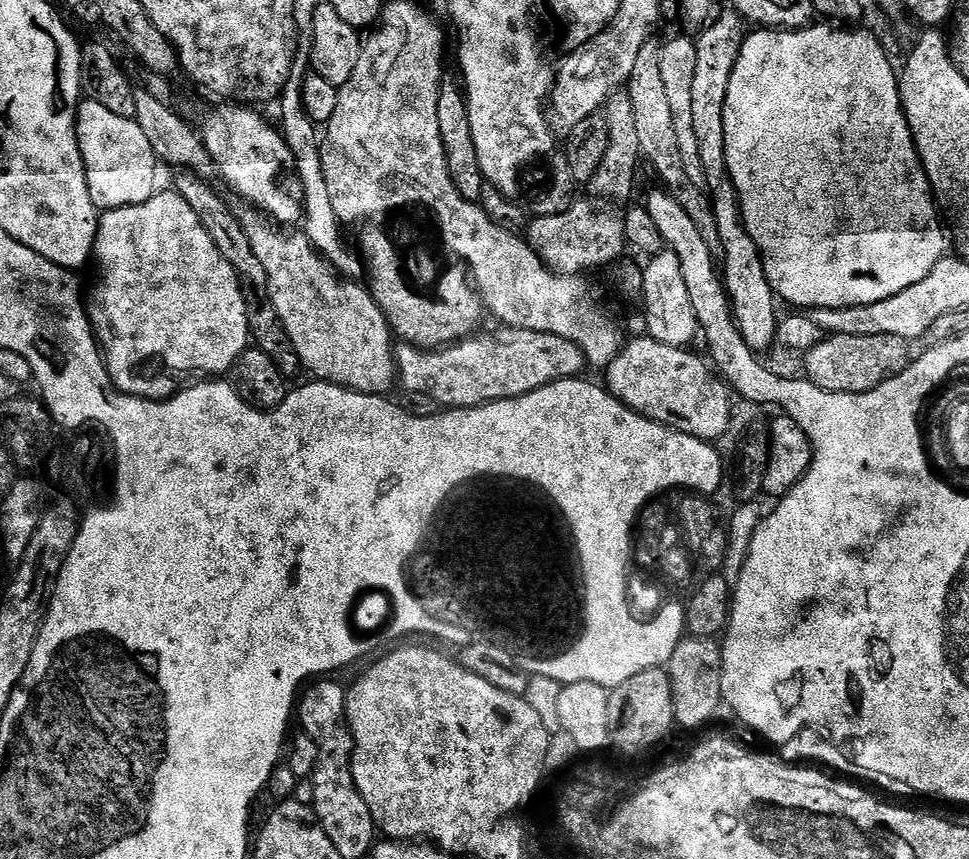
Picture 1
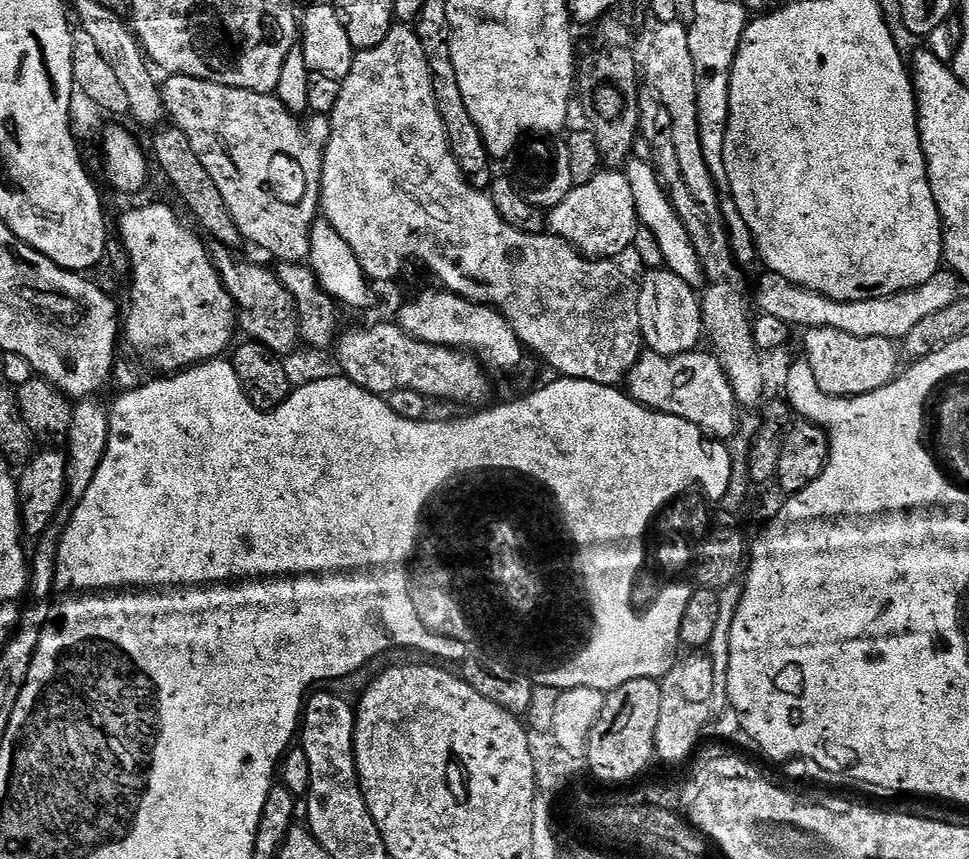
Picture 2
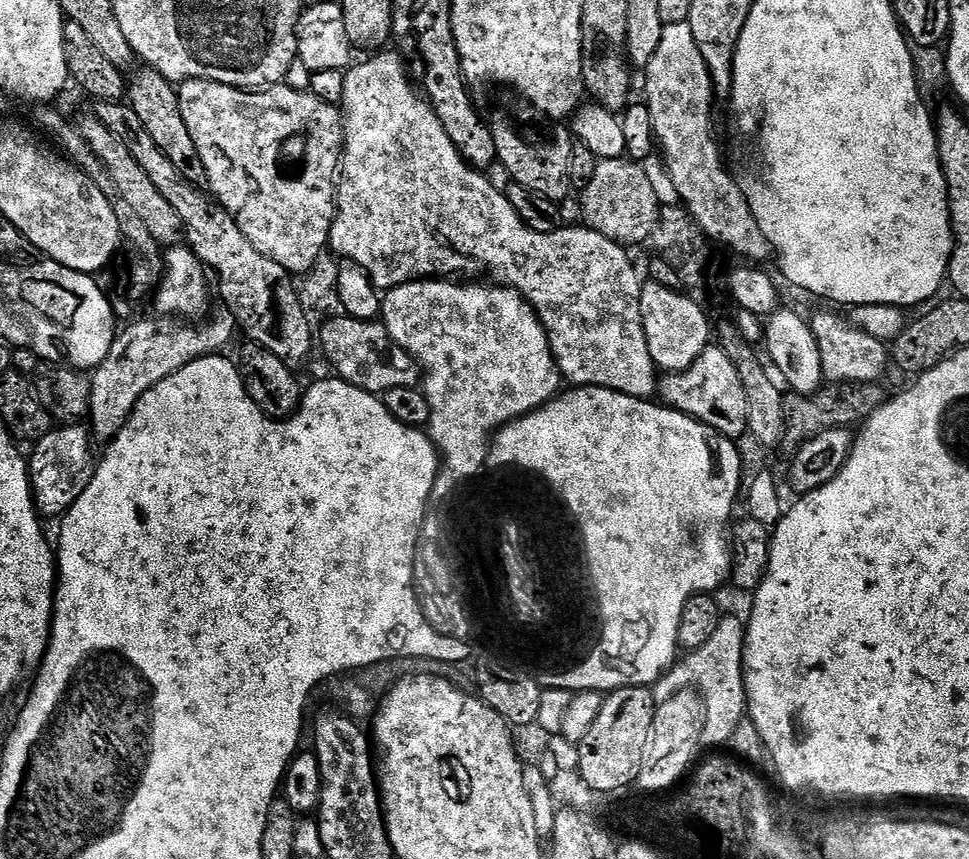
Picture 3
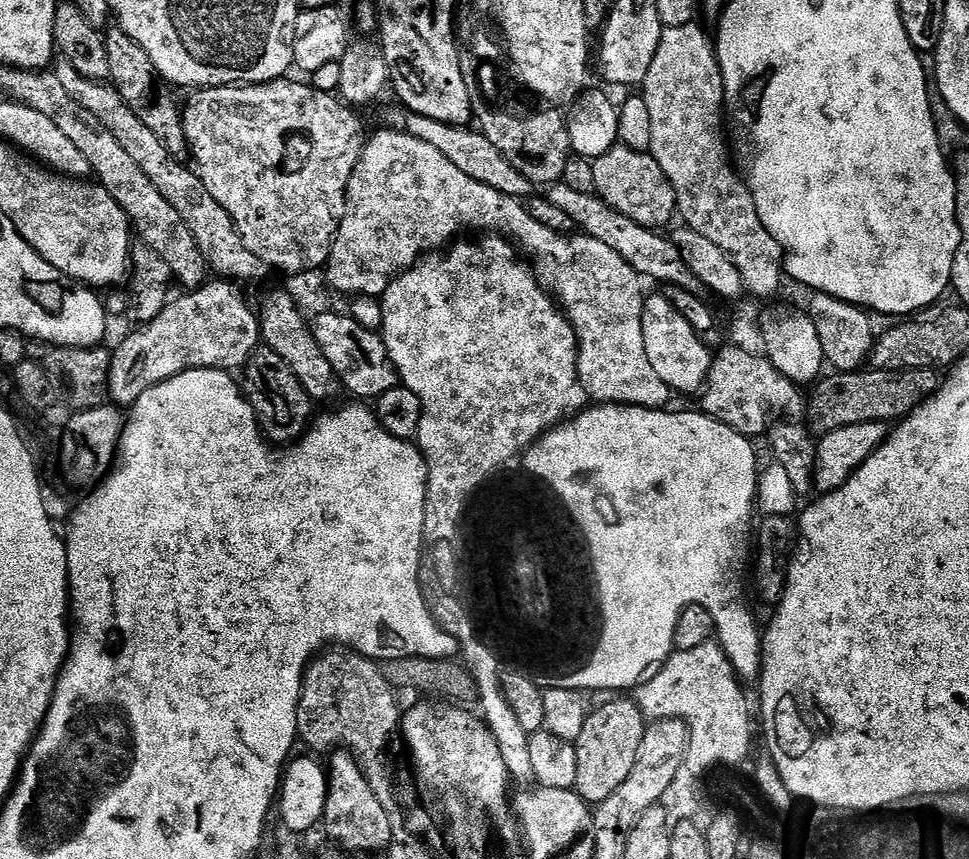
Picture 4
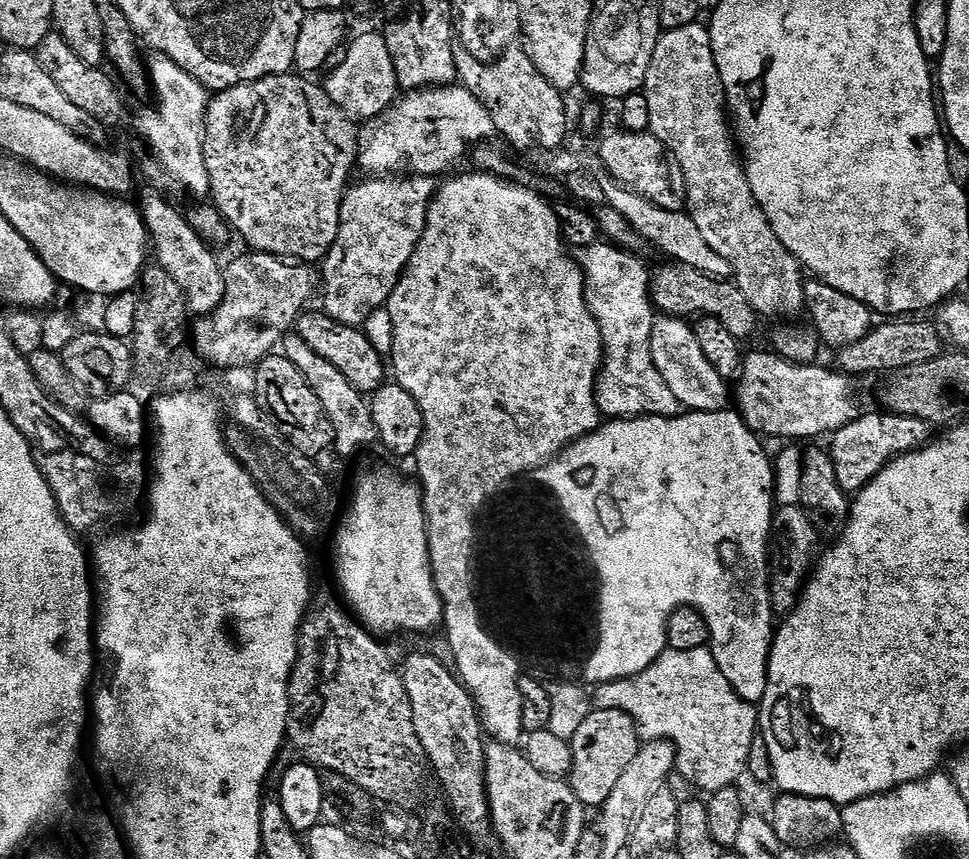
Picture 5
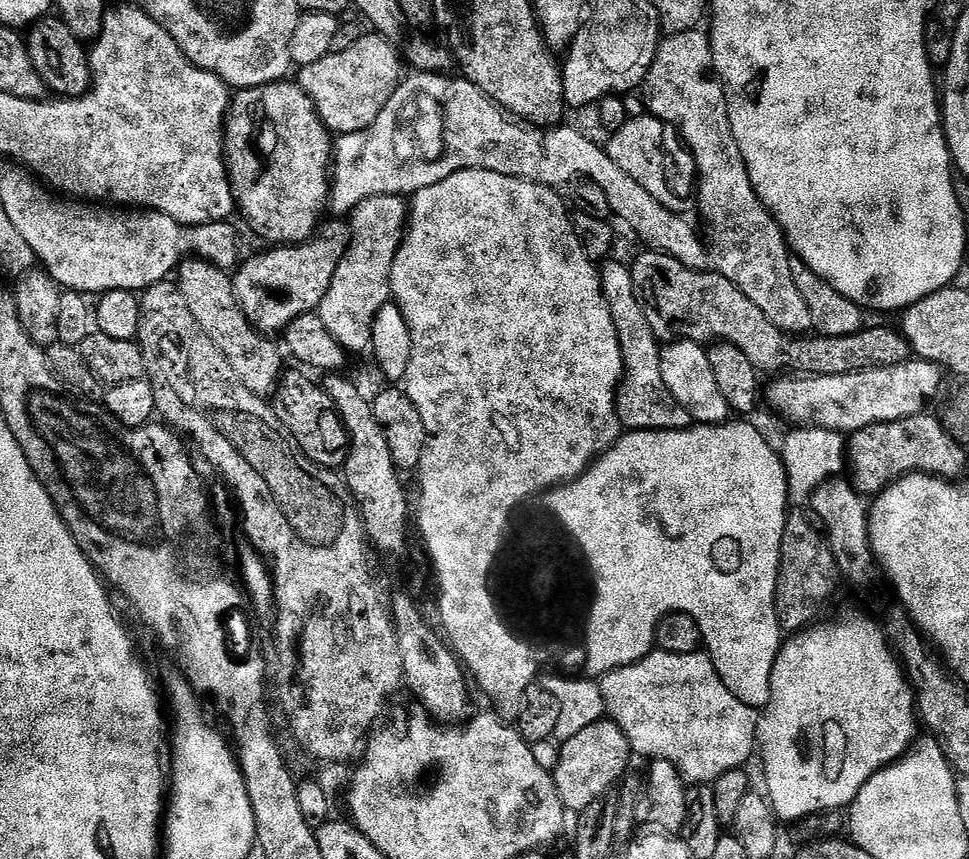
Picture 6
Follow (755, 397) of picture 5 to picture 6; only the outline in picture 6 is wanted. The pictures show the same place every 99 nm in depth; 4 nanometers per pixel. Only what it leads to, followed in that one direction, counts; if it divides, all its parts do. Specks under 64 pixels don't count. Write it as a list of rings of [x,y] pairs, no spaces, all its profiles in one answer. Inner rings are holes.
[[[910,358],[906,363],[898,366],[890,366],[889,368],[867,368],[866,370],[858,370],[850,374],[842,374],[841,376],[813,376],[811,374],[780,374],[775,377],[776,380],[772,385],[766,388],[766,404],[773,408],[780,416],[785,416],[792,423],[792,426],[811,426],[813,428],[828,428],[831,432],[839,432],[841,434],[851,434],[862,430],[866,426],[874,426],[875,424],[889,424],[890,422],[898,422],[905,420],[911,416],[921,415],[925,411],[924,408],[936,395],[940,392],[940,387],[944,384],[945,373],[939,364],[932,364],[929,360],[921,360],[919,358]]]

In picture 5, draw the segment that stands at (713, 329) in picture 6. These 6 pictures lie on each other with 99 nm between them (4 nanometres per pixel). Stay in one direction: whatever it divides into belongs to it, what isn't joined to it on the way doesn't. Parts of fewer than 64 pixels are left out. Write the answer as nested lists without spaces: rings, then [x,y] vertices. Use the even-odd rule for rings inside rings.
[[[675,262],[665,265],[665,268],[653,271],[650,276],[650,299],[657,313],[677,318],[709,316],[727,326],[730,334],[734,334],[737,340],[747,341],[747,336],[756,328],[758,316],[752,311],[750,302],[746,302],[746,294],[742,294],[735,283],[724,278],[707,276],[705,272],[696,272]],[[904,318],[899,322],[877,323],[868,336],[854,346],[839,349],[839,367],[853,378],[868,376],[871,372],[886,372],[897,374],[906,367],[918,366],[919,363],[928,363],[942,354],[940,333],[931,323],[919,324],[919,319]]]

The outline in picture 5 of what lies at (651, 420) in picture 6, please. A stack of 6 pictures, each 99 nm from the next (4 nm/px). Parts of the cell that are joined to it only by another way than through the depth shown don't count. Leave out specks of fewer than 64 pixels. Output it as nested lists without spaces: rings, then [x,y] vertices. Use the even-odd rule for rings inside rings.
[[[597,242],[579,253],[578,263],[584,271],[584,297],[588,303],[590,314],[598,322],[598,330],[604,343],[604,363],[600,366],[600,375],[596,377],[596,401],[600,407],[600,415],[604,418],[630,420],[637,416],[679,416],[682,405],[674,398],[672,391],[666,386],[662,374],[652,361],[650,338],[652,337],[652,321],[654,305],[650,299],[650,272],[633,253],[617,248],[611,242]]]

